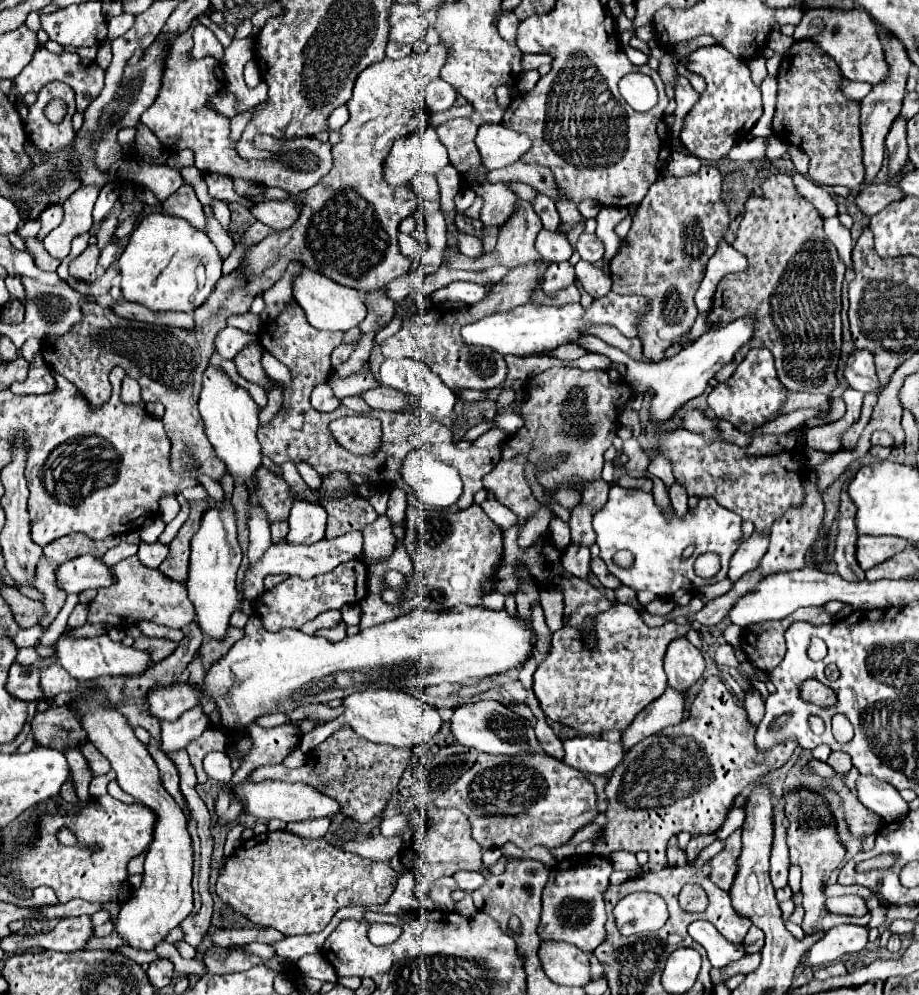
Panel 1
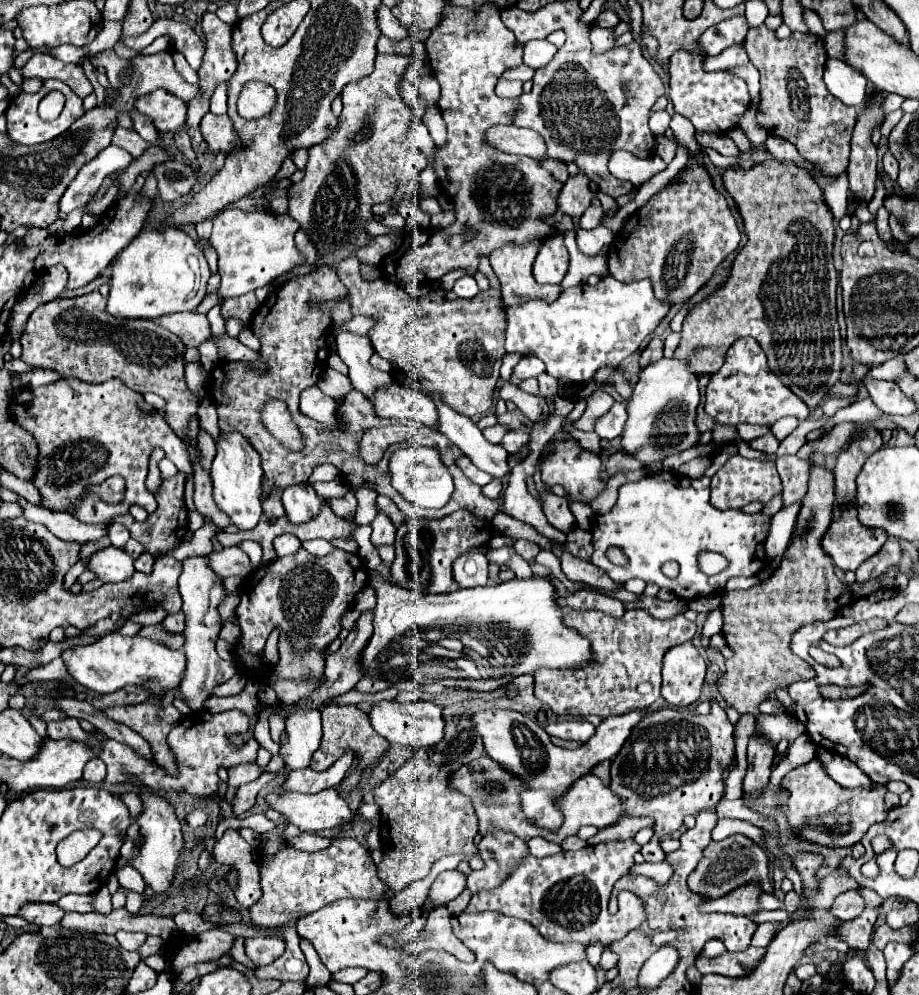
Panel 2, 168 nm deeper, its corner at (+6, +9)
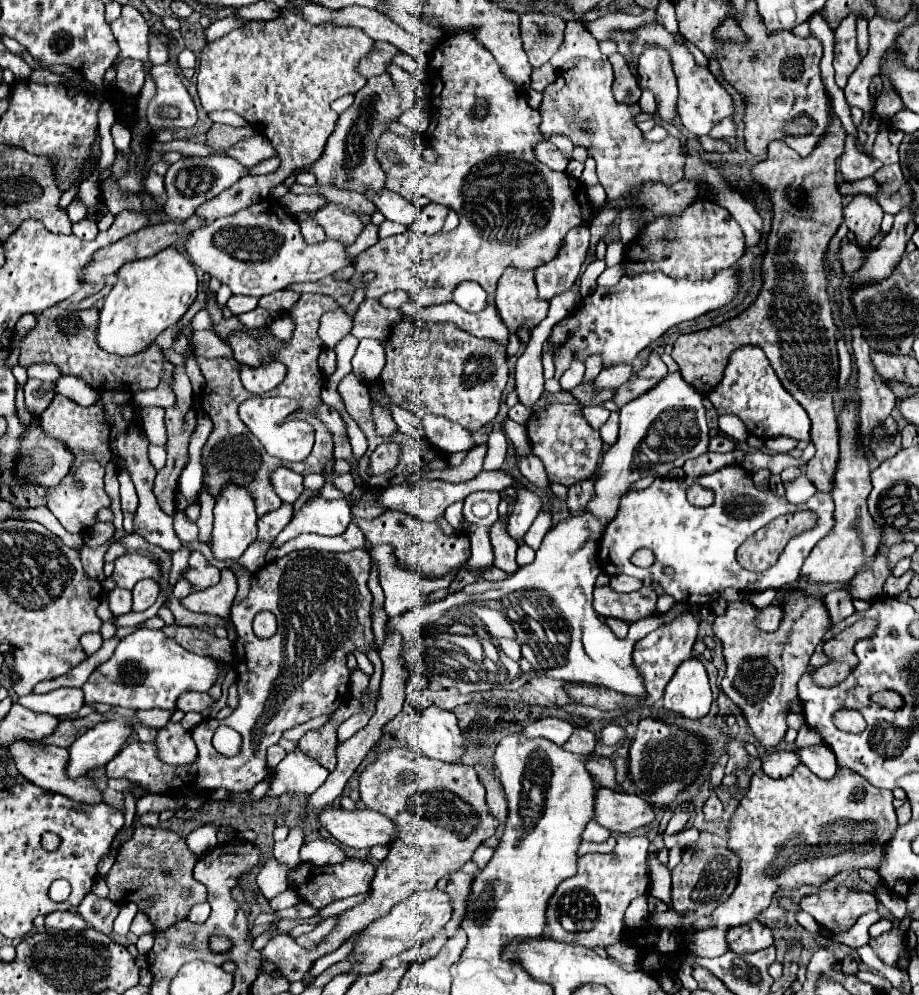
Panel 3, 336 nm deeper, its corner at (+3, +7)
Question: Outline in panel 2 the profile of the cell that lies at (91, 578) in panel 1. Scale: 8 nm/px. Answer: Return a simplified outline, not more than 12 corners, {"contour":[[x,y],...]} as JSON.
{"contour":[[108,546],[88,562],[102,582],[124,582],[136,572],[124,548]]}

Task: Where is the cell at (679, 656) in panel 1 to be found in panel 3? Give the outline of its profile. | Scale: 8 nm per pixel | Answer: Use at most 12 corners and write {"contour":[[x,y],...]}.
{"contour":[[699,658],[675,670],[663,706],[703,718],[713,702]]}

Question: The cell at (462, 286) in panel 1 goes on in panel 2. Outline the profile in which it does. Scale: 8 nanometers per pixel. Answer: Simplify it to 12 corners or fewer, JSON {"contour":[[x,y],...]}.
{"contour":[[472,276],[456,280],[452,292],[474,298],[480,290]]}

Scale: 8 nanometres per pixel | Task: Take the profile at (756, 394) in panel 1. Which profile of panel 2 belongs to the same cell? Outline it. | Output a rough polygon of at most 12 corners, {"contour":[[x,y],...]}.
{"contour":[[754,338],[730,346],[704,408],[716,422],[804,422]]}

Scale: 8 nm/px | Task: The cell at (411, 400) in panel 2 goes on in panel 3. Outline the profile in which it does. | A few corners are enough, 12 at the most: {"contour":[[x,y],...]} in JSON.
{"contour":[[423,414],[431,444],[449,452],[475,446],[469,430],[445,416]]}

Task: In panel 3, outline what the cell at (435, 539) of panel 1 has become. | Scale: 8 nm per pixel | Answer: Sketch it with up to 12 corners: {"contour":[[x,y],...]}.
{"contour":[[389,508],[353,516],[371,544],[441,578],[469,556],[467,532],[439,532]]}

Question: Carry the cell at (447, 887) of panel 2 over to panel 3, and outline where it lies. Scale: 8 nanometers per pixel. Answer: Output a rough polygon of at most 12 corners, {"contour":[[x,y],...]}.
{"contour":[[443,890],[415,892],[371,922],[355,972],[433,938],[453,916]]}

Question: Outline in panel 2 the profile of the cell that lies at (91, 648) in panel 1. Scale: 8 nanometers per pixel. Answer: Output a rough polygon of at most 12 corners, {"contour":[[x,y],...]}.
{"contour":[[106,634],[62,654],[86,690],[142,686],[160,702],[186,654],[142,636]]}

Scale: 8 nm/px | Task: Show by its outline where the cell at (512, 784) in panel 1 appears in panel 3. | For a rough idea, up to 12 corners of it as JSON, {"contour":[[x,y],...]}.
{"contour":[[595,790],[593,822],[631,834],[653,808],[637,794]]}

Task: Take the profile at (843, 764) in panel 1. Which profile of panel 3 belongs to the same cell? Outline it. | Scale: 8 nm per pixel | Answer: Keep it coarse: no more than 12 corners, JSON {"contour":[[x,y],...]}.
{"contour":[[841,768],[755,772],[729,822],[735,892],[693,944],[781,888],[875,868],[891,790]]}

